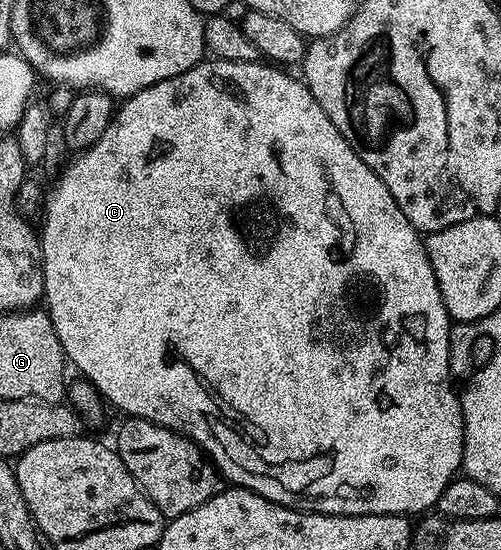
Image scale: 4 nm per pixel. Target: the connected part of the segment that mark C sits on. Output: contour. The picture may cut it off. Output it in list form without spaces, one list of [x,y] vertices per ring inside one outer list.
[[[207,58],[207,59],[204,59],[204,60],[203,60],[203,61],[202,61],[202,62],[200,62],[200,63],[197,63],[197,64],[194,64],[194,66],[193,66],[193,67],[192,67],[192,68],[190,68],[190,69],[189,69],[189,70],[185,70],[185,74],[177,74],[177,75],[176,75],[176,76],[174,76],[174,77],[173,77],[173,78],[169,78],[169,79],[168,79],[168,80],[166,80],[166,81],[165,81],[165,82],[157,82],[157,83],[156,83],[156,84],[154,84],[154,85],[153,85],[153,86],[149,86],[149,87],[148,87],[148,88],[146,88],[146,89],[145,89],[145,90],[141,90],[141,91],[140,91],[140,92],[138,92],[138,94],[136,94],[136,96],[129,96],[129,97],[126,97],[126,99],[124,99],[124,100],[123,100],[123,101],[122,101],[122,104],[121,104],[121,107],[120,107],[120,108],[119,108],[119,109],[118,109],[118,111],[116,111],[116,113],[115,113],[115,115],[114,115],[114,116],[112,116],[112,117],[111,117],[111,124],[110,124],[110,125],[109,125],[109,127],[107,127],[107,129],[106,129],[106,130],[105,130],[105,134],[101,134],[101,138],[100,138],[100,139],[99,139],[99,140],[98,140],[98,142],[96,142],[96,143],[95,143],[95,145],[94,145],[94,146],[92,146],[92,148],[88,148],[88,149],[86,149],[86,150],[83,150],[83,151],[80,151],[80,152],[79,152],[79,153],[78,153],[78,155],[76,155],[76,156],[79,156],[79,157],[77,157],[77,158],[76,158],[76,160],[75,160],[75,161],[73,161],[73,160],[74,160],[74,159],[72,159],[72,160],[71,160],[71,161],[70,161],[70,163],[68,163],[68,164],[67,164],[67,165],[66,165],[66,167],[64,167],[64,168],[63,168],[63,169],[62,169],[62,171],[61,171],[61,172],[59,172],[59,174],[58,174],[58,176],[57,176],[57,179],[56,179],[56,180],[55,180],[55,181],[54,181],[54,183],[56,183],[56,184],[55,184],[55,185],[53,185],[53,186],[52,186],[52,188],[49,188],[49,191],[48,191],[48,192],[47,192],[47,193],[46,193],[46,196],[45,196],[45,203],[44,203],[44,205],[43,205],[43,207],[42,207],[42,209],[41,209],[41,219],[42,219],[42,218],[43,218],[43,232],[42,232],[42,228],[41,228],[41,251],[42,251],[42,254],[43,254],[43,300],[44,300],[44,301],[45,301],[45,311],[46,311],[46,313],[47,313],[47,315],[48,315],[48,316],[50,316],[50,317],[51,317],[51,321],[52,321],[52,322],[53,322],[53,330],[57,330],[57,338],[58,338],[58,339],[59,339],[59,341],[60,341],[60,342],[61,342],[61,346],[62,346],[62,347],[63,347],[63,354],[64,354],[64,357],[66,357],[66,359],[67,359],[67,360],[68,360],[68,361],[69,361],[69,364],[70,364],[70,367],[71,367],[71,364],[72,364],[72,366],[73,366],[73,367],[75,367],[75,368],[76,368],[76,370],[77,370],[77,371],[79,371],[79,373],[78,373],[78,375],[79,375],[79,376],[80,376],[80,377],[82,377],[82,379],[84,379],[84,380],[87,380],[87,381],[88,381],[88,382],[89,382],[89,383],[91,383],[91,384],[92,384],[92,386],[94,386],[94,387],[95,387],[95,388],[96,388],[96,390],[97,390],[97,391],[98,391],[98,392],[99,392],[99,395],[101,395],[101,396],[102,396],[102,399],[103,399],[103,400],[104,400],[104,401],[106,401],[106,403],[107,403],[107,404],[108,404],[108,405],[110,405],[110,403],[111,403],[111,404],[112,404],[112,406],[113,406],[113,407],[115,407],[115,408],[120,408],[120,410],[121,410],[121,411],[123,411],[123,412],[127,412],[127,413],[123,413],[123,414],[126,414],[126,415],[127,415],[127,416],[128,416],[128,417],[131,417],[131,418],[134,418],[134,419],[137,419],[137,420],[148,420],[148,421],[149,421],[149,422],[153,422],[153,423],[154,423],[154,424],[160,424],[160,425],[161,425],[161,426],[165,426],[165,427],[166,427],[166,428],[171,428],[171,429],[173,429],[173,430],[174,430],[174,432],[181,432],[181,433],[183,433],[183,435],[185,435],[185,436],[187,436],[187,437],[189,437],[189,438],[190,438],[190,440],[191,440],[191,441],[193,441],[193,443],[194,443],[194,444],[198,444],[198,445],[199,445],[199,447],[200,447],[200,448],[202,448],[202,449],[203,449],[203,451],[204,451],[204,452],[206,452],[206,453],[207,453],[207,455],[208,455],[208,457],[209,457],[209,459],[210,459],[210,461],[211,461],[211,463],[212,463],[212,464],[214,464],[214,465],[215,465],[215,467],[216,467],[216,468],[218,468],[218,469],[219,469],[219,471],[220,471],[220,473],[222,473],[222,475],[223,475],[223,476],[224,476],[224,477],[226,477],[226,479],[227,479],[227,476],[228,476],[228,478],[229,478],[229,479],[231,479],[231,480],[228,480],[228,481],[230,481],[230,483],[231,483],[231,484],[232,484],[232,485],[235,485],[235,486],[238,486],[238,487],[240,487],[240,488],[248,488],[248,490],[250,490],[250,492],[256,492],[256,493],[257,493],[257,494],[261,494],[261,498],[269,498],[269,499],[270,499],[270,500],[272,500],[272,501],[273,501],[273,502],[277,502],[277,503],[278,503],[278,504],[284,504],[284,506],[286,506],[286,507],[287,507],[287,508],[298,508],[298,509],[299,509],[299,511],[300,511],[300,512],[320,512],[320,513],[321,513],[321,514],[333,514],[333,515],[334,515],[334,516],[364,516],[364,515],[365,515],[365,514],[389,514],[389,515],[390,515],[390,516],[406,516],[406,517],[408,517],[408,518],[415,518],[415,517],[418,517],[418,516],[419,516],[419,515],[420,515],[420,514],[427,514],[427,513],[430,513],[430,512],[431,512],[431,511],[432,511],[432,509],[434,509],[434,508],[435,508],[435,507],[436,507],[436,505],[438,505],[438,502],[439,502],[439,499],[440,499],[440,498],[441,498],[441,490],[445,490],[445,486],[449,486],[449,485],[450,485],[450,484],[451,484],[451,481],[452,481],[452,479],[453,479],[453,477],[454,477],[454,476],[455,476],[455,475],[456,475],[456,473],[458,473],[458,472],[459,472],[459,471],[460,471],[460,469],[462,469],[462,467],[463,467],[463,411],[462,411],[462,410],[461,410],[461,406],[460,406],[460,405],[459,405],[459,397],[460,397],[460,393],[459,393],[459,392],[458,392],[458,391],[456,391],[456,389],[455,389],[455,392],[454,392],[454,390],[453,390],[453,389],[451,389],[451,384],[453,384],[453,377],[452,377],[452,374],[451,374],[451,372],[450,372],[450,360],[449,360],[449,354],[450,354],[450,334],[451,334],[451,327],[452,327],[452,325],[453,325],[453,321],[452,321],[452,318],[451,318],[451,316],[450,316],[450,314],[449,314],[449,313],[448,313],[448,312],[447,312],[447,310],[446,310],[446,308],[445,308],[445,302],[444,302],[444,301],[443,301],[443,300],[442,300],[442,296],[441,296],[441,290],[439,290],[439,289],[438,289],[438,280],[437,280],[437,278],[436,278],[436,277],[435,277],[435,276],[434,276],[434,272],[433,272],[433,266],[431,266],[431,265],[430,265],[430,258],[428,258],[428,256],[427,256],[427,252],[426,252],[426,246],[425,246],[425,244],[424,244],[424,237],[423,237],[423,236],[422,236],[422,235],[421,235],[421,233],[420,233],[420,231],[419,231],[419,229],[418,229],[418,228],[415,228],[415,227],[413,227],[413,225],[412,225],[412,224],[411,224],[411,223],[410,223],[410,222],[409,222],[409,218],[405,218],[405,214],[401,214],[401,206],[397,206],[397,202],[396,202],[396,201],[395,201],[395,199],[394,199],[394,198],[393,198],[393,194],[389,194],[389,186],[385,186],[385,182],[381,182],[381,178],[377,178],[377,174],[373,174],[373,170],[369,170],[369,166],[368,166],[368,165],[367,165],[367,164],[366,164],[366,163],[365,163],[365,162],[364,162],[364,160],[362,160],[362,158],[360,158],[360,157],[359,157],[359,156],[358,156],[358,155],[357,155],[357,154],[356,154],[356,153],[355,153],[355,151],[353,151],[353,149],[351,149],[351,143],[349,143],[349,141],[347,141],[347,139],[346,139],[346,138],[344,138],[344,137],[343,137],[343,135],[342,135],[342,134],[341,134],[341,130],[337,130],[337,126],[333,126],[333,122],[332,122],[332,121],[331,121],[331,119],[330,119],[330,118],[329,118],[329,114],[325,114],[325,110],[321,110],[321,106],[320,106],[320,105],[319,105],[319,103],[318,103],[318,102],[317,102],[317,98],[313,98],[313,94],[312,94],[312,93],[311,93],[311,92],[310,92],[310,91],[309,91],[309,90],[308,90],[308,89],[307,89],[307,85],[306,85],[306,84],[304,84],[304,83],[303,83],[303,81],[302,81],[302,79],[300,79],[300,77],[299,77],[299,76],[298,76],[298,75],[295,75],[295,76],[290,76],[290,74],[289,74],[289,73],[287,73],[287,72],[290,72],[290,71],[287,71],[287,70],[284,70],[284,69],[283,69],[283,68],[282,68],[282,67],[279,67],[279,66],[272,66],[272,65],[271,65],[271,64],[270,64],[270,63],[267,63],[267,62],[256,62],[256,61],[255,61],[255,60],[250,60],[250,61],[249,61],[249,62],[225,62],[225,61],[224,61],[224,60],[217,60],[217,59],[214,59],[214,58]]]

